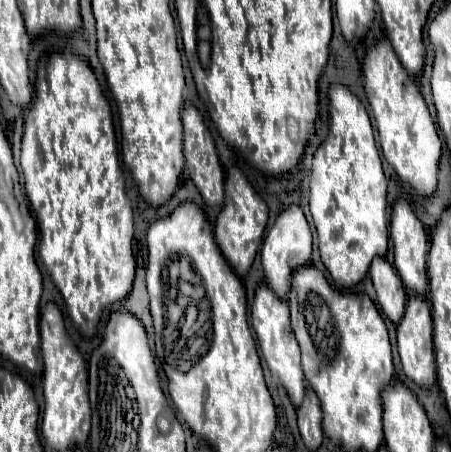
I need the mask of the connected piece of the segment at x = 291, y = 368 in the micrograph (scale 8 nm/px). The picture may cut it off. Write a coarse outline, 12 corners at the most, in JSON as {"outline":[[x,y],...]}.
{"outline":[[256,287],[252,327],[292,403],[304,397],[288,303]]}

